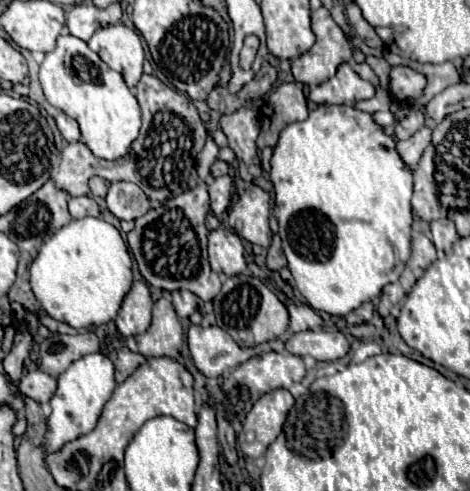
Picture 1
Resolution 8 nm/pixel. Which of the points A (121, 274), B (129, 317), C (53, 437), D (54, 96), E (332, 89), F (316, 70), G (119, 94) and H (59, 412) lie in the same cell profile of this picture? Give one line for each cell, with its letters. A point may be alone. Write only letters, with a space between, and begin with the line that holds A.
A
B
C H
D G
E
F

